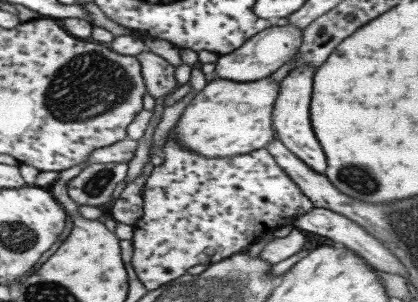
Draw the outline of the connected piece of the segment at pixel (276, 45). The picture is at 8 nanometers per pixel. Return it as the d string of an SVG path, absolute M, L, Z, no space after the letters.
M294 25L269 26L252 35L234 51L217 57L213 75L234 82L252 82L263 79L295 56L295 52L301 45L301 40L302 29Z

